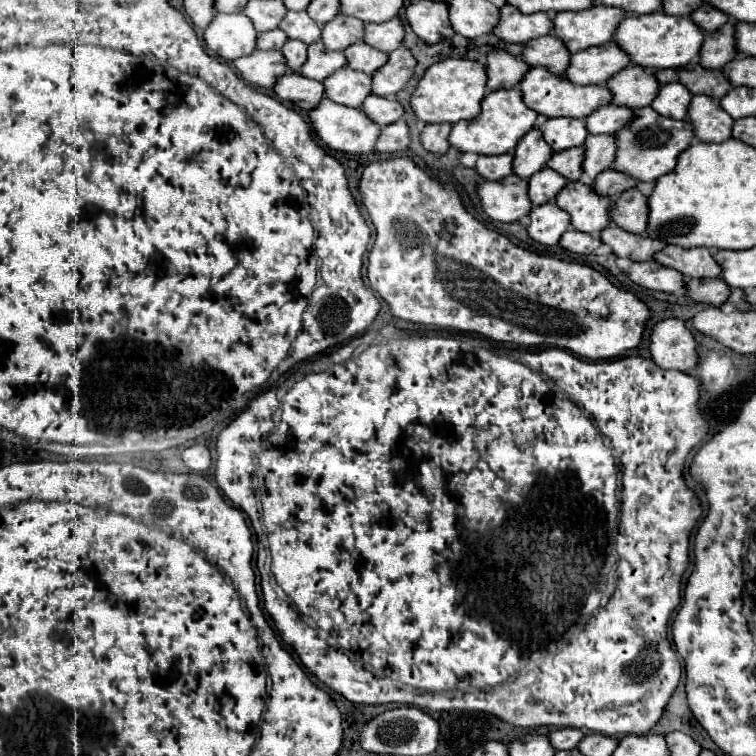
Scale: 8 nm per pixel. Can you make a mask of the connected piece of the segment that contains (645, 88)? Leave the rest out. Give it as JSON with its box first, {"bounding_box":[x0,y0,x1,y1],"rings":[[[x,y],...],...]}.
{"bounding_box":[606,64,660,108],"rings":[[[632,64],[614,74],[614,78],[606,82],[606,88],[612,92],[612,104],[626,108],[642,108],[650,106],[660,86],[658,82],[654,82],[654,76],[648,74],[642,66]]]}

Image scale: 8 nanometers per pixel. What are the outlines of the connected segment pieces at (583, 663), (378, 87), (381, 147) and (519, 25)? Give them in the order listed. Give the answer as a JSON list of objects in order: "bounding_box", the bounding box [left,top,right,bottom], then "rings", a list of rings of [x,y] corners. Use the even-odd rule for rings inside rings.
[{"bounding_box":[216,325,708,736],"rings":[[[387,325],[387,326],[385,326],[385,327],[383,327],[383,328],[382,328],[382,329],[380,329],[380,330],[378,330],[378,331],[374,331],[374,330],[370,330],[370,331],[368,331],[368,332],[366,332],[366,333],[365,333],[365,334],[364,334],[364,335],[361,335],[361,336],[358,336],[358,337],[355,337],[355,338],[353,338],[353,339],[351,339],[351,341],[350,341],[350,342],[349,342],[349,343],[347,343],[347,344],[346,344],[346,345],[341,345],[341,346],[340,346],[340,347],[338,347],[338,348],[337,348],[337,350],[336,350],[336,349],[334,349],[334,350],[332,350],[332,351],[331,351],[331,352],[330,352],[330,353],[329,353],[329,354],[328,354],[328,353],[325,353],[325,354],[323,354],[323,355],[321,355],[321,356],[320,356],[320,355],[319,355],[319,356],[315,356],[315,357],[313,357],[313,358],[311,358],[311,359],[309,359],[309,360],[307,360],[307,361],[304,361],[304,362],[302,362],[302,363],[300,363],[300,364],[298,364],[298,365],[297,365],[297,366],[295,366],[295,368],[294,368],[294,370],[293,370],[293,371],[292,371],[292,372],[291,372],[291,374],[290,374],[290,375],[289,375],[289,377],[287,377],[287,378],[286,378],[286,380],[285,380],[285,381],[284,381],[284,382],[283,382],[283,383],[282,383],[282,384],[281,384],[281,385],[280,385],[280,386],[278,386],[278,387],[277,387],[277,388],[276,388],[276,389],[274,389],[274,390],[275,390],[275,391],[276,391],[276,392],[274,392],[274,390],[268,390],[268,392],[264,392],[264,394],[260,394],[260,396],[258,396],[258,398],[256,398],[256,400],[252,400],[252,404],[250,404],[250,406],[248,406],[248,410],[244,410],[244,412],[242,412],[242,414],[238,414],[238,416],[236,416],[236,418],[234,418],[234,420],[232,420],[232,422],[230,422],[230,424],[228,424],[228,426],[226,426],[226,428],[224,428],[224,430],[222,430],[222,432],[220,432],[220,434],[218,434],[218,440],[216,440],[216,454],[218,454],[218,458],[216,458],[216,484],[218,484],[218,486],[220,486],[220,490],[222,490],[222,492],[224,492],[224,494],[226,494],[226,498],[230,498],[230,502],[232,502],[232,504],[234,504],[234,506],[236,506],[236,508],[240,508],[240,510],[244,510],[244,512],[246,512],[246,514],[248,514],[248,518],[250,518],[250,520],[252,520],[252,528],[254,528],[254,530],[256,530],[256,535],[257,535],[257,542],[258,542],[258,550],[257,550],[257,561],[256,561],[256,566],[257,566],[257,568],[258,568],[258,571],[259,571],[259,573],[260,573],[260,577],[261,577],[261,588],[262,588],[262,592],[264,592],[264,608],[266,608],[266,612],[268,612],[268,614],[270,614],[270,618],[272,618],[272,620],[274,620],[274,626],[276,626],[276,630],[278,630],[278,632],[280,632],[280,636],[282,636],[282,640],[284,640],[284,642],[286,642],[286,644],[288,644],[288,646],[292,646],[292,648],[294,648],[294,650],[296,650],[296,654],[298,654],[298,656],[300,656],[300,660],[302,660],[302,664],[304,664],[304,666],[306,666],[306,668],[308,668],[308,672],[312,672],[312,674],[314,674],[314,676],[316,676],[316,678],[318,678],[318,680],[320,680],[320,682],[324,682],[324,684],[326,684],[326,686],[328,686],[328,688],[330,688],[330,690],[334,690],[334,692],[338,692],[338,694],[342,694],[342,696],[344,696],[344,698],[346,698],[346,700],[350,700],[350,702],[354,702],[354,704],[406,704],[406,706],[418,706],[418,708],[421,708],[421,709],[422,709],[422,708],[423,708],[423,709],[424,709],[424,710],[428,710],[428,711],[429,711],[429,712],[430,712],[430,711],[431,711],[431,712],[440,712],[440,711],[450,711],[450,710],[462,710],[462,711],[470,711],[470,712],[484,712],[484,714],[492,714],[492,716],[496,716],[496,718],[500,718],[500,720],[502,720],[502,722],[506,722],[506,724],[512,724],[512,726],[520,726],[520,728],[538,728],[538,726],[570,726],[570,728],[590,728],[590,730],[598,730],[598,732],[602,732],[602,734],[608,734],[608,736],[618,736],[618,734],[646,734],[646,732],[650,732],[650,730],[652,730],[652,728],[654,728],[654,724],[656,724],[656,722],[658,722],[658,720],[660,720],[660,716],[662,716],[662,712],[664,712],[664,708],[666,708],[666,704],[668,704],[668,700],[670,700],[670,696],[672,696],[672,694],[674,694],[674,690],[676,690],[676,686],[678,686],[678,682],[680,682],[680,674],[682,674],[682,668],[680,668],[680,662],[678,662],[678,656],[677,656],[677,653],[676,653],[676,651],[674,651],[674,650],[673,650],[673,649],[672,649],[672,647],[671,647],[671,644],[670,644],[670,642],[668,642],[668,634],[666,634],[666,628],[668,628],[668,623],[669,623],[669,619],[670,619],[670,617],[671,617],[671,615],[672,615],[672,613],[673,613],[673,612],[674,612],[674,610],[676,610],[676,606],[678,606],[678,604],[680,604],[680,580],[682,580],[682,574],[684,574],[684,572],[686,572],[686,568],[688,568],[688,562],[690,562],[690,560],[688,560],[688,546],[690,546],[690,534],[692,534],[692,528],[694,528],[694,526],[696,526],[696,522],[698,522],[698,518],[700,518],[700,514],[702,514],[702,510],[700,510],[700,502],[698,502],[698,498],[696,498],[696,494],[694,494],[694,492],[692,492],[692,490],[690,490],[690,488],[686,488],[686,484],[684,484],[684,478],[682,478],[682,466],[684,466],[684,460],[686,460],[686,456],[688,456],[688,452],[690,452],[690,450],[692,450],[692,448],[694,448],[694,446],[696,446],[696,444],[698,444],[698,442],[700,442],[700,440],[702,440],[702,438],[704,438],[704,436],[706,436],[706,432],[708,432],[708,424],[706,424],[706,420],[704,420],[704,418],[702,418],[702,416],[700,416],[700,410],[698,410],[698,386],[700,386],[700,384],[698,384],[698,380],[696,380],[696,378],[692,378],[692,376],[688,376],[688,374],[684,374],[684,372],[678,372],[678,370],[662,370],[662,368],[658,368],[658,366],[656,366],[656,364],[654,364],[654,362],[652,362],[652,360],[650,360],[650,358],[642,358],[642,356],[626,356],[626,358],[618,358],[618,360],[608,360],[608,362],[588,362],[588,360],[582,360],[582,358],[578,358],[578,357],[577,357],[577,356],[576,356],[576,355],[574,355],[574,354],[572,354],[572,353],[570,353],[570,352],[569,352],[569,351],[568,351],[568,350],[565,350],[565,349],[562,349],[562,348],[555,348],[555,347],[548,347],[548,348],[546,348],[546,350],[540,350],[540,351],[538,351],[538,352],[533,352],[533,351],[529,351],[529,350],[523,350],[523,349],[522,349],[522,348],[516,348],[516,349],[515,349],[515,348],[511,348],[511,356],[510,356],[510,355],[507,355],[507,354],[505,354],[505,353],[503,353],[503,354],[501,354],[501,353],[499,353],[499,352],[500,352],[500,351],[499,351],[499,350],[498,350],[498,349],[494,349],[494,348],[493,348],[493,349],[492,349],[492,348],[489,348],[489,350],[488,350],[488,348],[474,348],[474,346],[472,346],[472,344],[468,344],[468,342],[462,342],[462,340],[456,340],[456,338],[444,338],[444,336],[427,336],[427,333],[426,333],[426,332],[422,332],[422,333],[414,333],[414,332],[412,332],[412,331],[405,331],[405,330],[399,330],[399,329],[397,329],[397,328],[396,328],[396,327],[394,327],[394,326],[390,326],[390,325]],[[574,402],[578,402],[578,406],[582,406],[582,410],[586,410],[586,414],[590,414],[590,418],[592,418],[592,420],[594,420],[594,422],[596,422],[596,426],[594,426],[594,424],[592,424],[592,420],[590,420],[590,418],[588,418],[588,416],[586,416],[586,414],[584,414],[584,412],[582,412],[582,410],[580,410],[580,408],[578,408],[578,406],[576,406],[576,404],[574,404]],[[252,472],[255,472],[255,474],[254,474],[254,475],[253,475],[253,476],[256,476],[256,478],[257,478],[257,480],[258,480],[258,486],[259,486],[259,487],[258,487],[258,490],[256,490],[256,489],[255,489],[255,487],[254,487],[254,485],[253,485],[253,482],[252,482]],[[608,556],[610,556],[610,558],[612,558],[612,562],[610,562],[610,564],[608,564],[608,566],[606,566],[606,574],[604,574],[604,570],[602,570],[602,568],[604,568],[604,562],[606,562],[606,558],[608,558]],[[594,582],[598,582],[598,584],[596,584],[596,586],[594,586],[594,590],[592,590],[592,592],[590,592],[590,594],[588,594],[588,592],[586,592],[586,588],[584,588],[584,586],[588,586],[588,588],[592,588],[592,584],[594,584]],[[582,616],[592,616],[592,618],[590,618],[590,620],[588,620],[588,624],[586,624],[586,628],[584,628],[584,630],[582,630],[582,634],[578,634],[578,636],[576,636],[576,640],[570,640],[570,644],[568,644],[568,646],[566,646],[566,648],[565,648],[565,646],[564,646],[564,645],[563,645],[563,644],[565,644],[565,643],[566,643],[566,638],[568,638],[568,632],[570,632],[570,630],[572,630],[572,628],[574,628],[574,626],[578,626],[578,624],[584,624],[584,620],[582,620]],[[524,648],[534,648],[534,650],[536,650],[536,651],[534,651],[534,652],[533,652],[533,653],[532,653],[532,656],[526,656],[526,652],[524,652]]]},{"bounding_box":[372,46,416,96],"rings":[[[404,46],[390,52],[388,62],[380,70],[376,70],[372,76],[372,94],[376,96],[396,94],[412,78],[414,66],[416,66],[416,60],[410,54],[410,50],[406,50]]]},{"bounding_box":[374,120,410,154],"rings":[[[398,120],[398,122],[392,122],[390,126],[382,128],[378,142],[374,146],[374,152],[380,152],[380,154],[402,152],[402,150],[408,148],[408,144],[410,144],[408,126],[406,126],[404,120]]]},{"bounding_box":[492,6,550,42],"rings":[[[502,6],[500,8],[500,20],[496,28],[492,30],[498,38],[504,42],[528,42],[530,38],[538,38],[542,34],[550,32],[550,18],[544,12],[534,14],[522,14],[514,10],[514,6]]]}]

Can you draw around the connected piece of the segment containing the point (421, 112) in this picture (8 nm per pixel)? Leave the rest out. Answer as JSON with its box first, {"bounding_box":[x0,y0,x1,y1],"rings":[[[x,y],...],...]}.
{"bounding_box":[410,58,486,124],"rings":[[[446,58],[432,64],[420,78],[416,90],[410,96],[410,106],[416,120],[424,124],[448,122],[456,124],[460,120],[472,120],[480,114],[480,102],[486,94],[486,68],[474,60]]]}

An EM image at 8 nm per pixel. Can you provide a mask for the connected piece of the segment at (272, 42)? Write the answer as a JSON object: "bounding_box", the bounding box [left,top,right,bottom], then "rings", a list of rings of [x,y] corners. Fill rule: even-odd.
{"bounding_box":[256,30,286,50],"rings":[[[270,30],[270,32],[262,32],[256,38],[256,50],[280,50],[282,42],[286,42],[286,34],[282,34],[282,30]]]}

